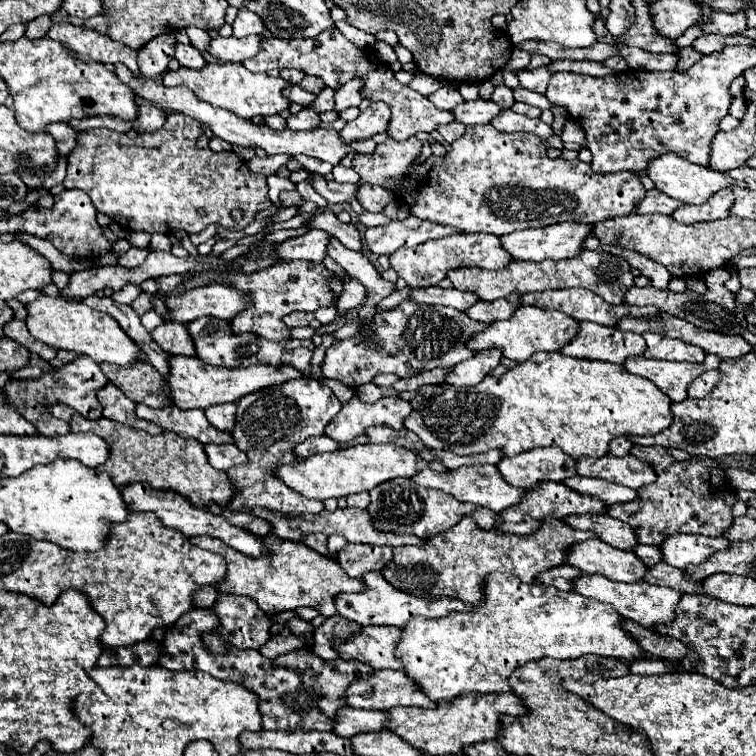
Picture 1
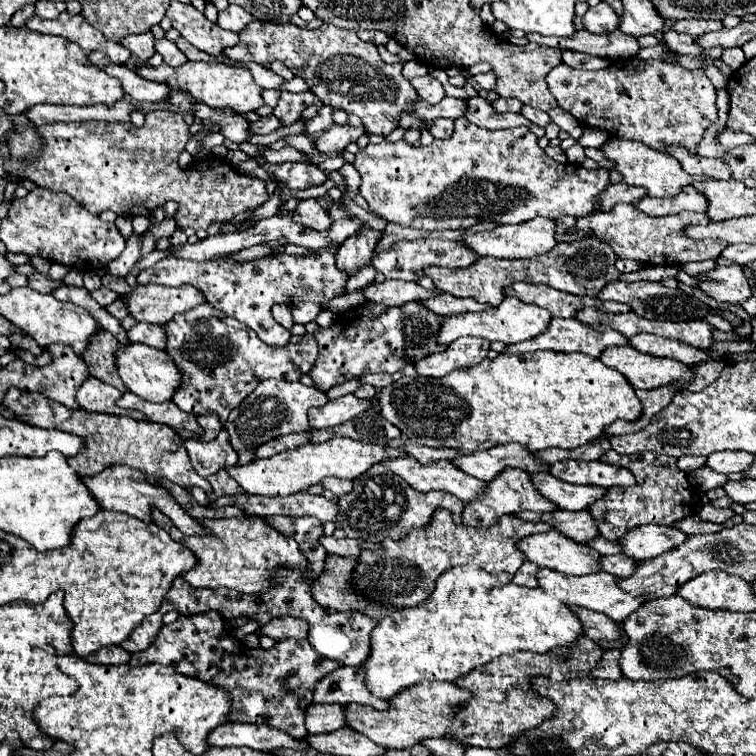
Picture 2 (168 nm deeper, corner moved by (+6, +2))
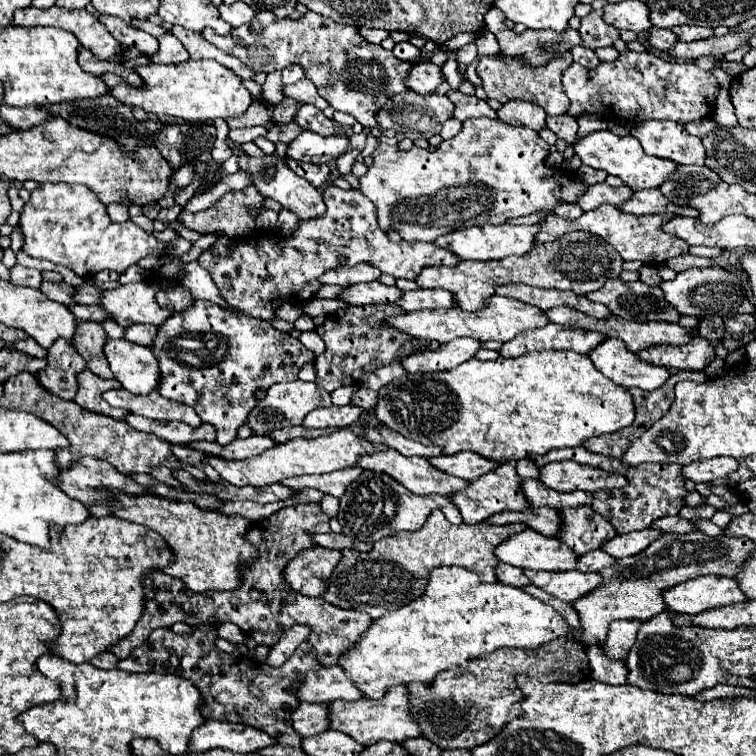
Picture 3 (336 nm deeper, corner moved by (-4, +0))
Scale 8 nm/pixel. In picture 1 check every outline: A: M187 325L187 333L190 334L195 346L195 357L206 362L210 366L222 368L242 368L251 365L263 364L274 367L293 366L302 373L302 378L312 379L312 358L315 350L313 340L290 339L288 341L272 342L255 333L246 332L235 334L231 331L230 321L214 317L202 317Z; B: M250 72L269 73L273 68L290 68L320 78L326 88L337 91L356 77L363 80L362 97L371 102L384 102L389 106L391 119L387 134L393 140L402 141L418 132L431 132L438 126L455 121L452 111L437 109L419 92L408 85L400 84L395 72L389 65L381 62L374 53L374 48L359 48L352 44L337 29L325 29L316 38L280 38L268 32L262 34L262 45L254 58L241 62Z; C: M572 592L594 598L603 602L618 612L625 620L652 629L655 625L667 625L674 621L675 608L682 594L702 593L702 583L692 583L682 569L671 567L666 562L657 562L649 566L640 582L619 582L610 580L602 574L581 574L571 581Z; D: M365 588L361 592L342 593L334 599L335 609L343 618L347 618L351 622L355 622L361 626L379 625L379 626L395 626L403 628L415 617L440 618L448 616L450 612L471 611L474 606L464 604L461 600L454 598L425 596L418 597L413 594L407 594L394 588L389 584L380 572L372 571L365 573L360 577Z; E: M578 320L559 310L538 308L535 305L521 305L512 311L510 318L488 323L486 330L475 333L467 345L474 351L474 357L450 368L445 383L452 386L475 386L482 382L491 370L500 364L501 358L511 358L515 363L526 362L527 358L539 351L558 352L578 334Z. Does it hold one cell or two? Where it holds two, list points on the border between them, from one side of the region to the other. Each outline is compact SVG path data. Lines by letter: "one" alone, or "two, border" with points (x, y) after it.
A: one
B: one
C: two, border (643, 581), (667, 585), (678, 589), (682, 593)
D: one
E: two, border (475, 352), (489, 346), (496, 346), (504, 355)

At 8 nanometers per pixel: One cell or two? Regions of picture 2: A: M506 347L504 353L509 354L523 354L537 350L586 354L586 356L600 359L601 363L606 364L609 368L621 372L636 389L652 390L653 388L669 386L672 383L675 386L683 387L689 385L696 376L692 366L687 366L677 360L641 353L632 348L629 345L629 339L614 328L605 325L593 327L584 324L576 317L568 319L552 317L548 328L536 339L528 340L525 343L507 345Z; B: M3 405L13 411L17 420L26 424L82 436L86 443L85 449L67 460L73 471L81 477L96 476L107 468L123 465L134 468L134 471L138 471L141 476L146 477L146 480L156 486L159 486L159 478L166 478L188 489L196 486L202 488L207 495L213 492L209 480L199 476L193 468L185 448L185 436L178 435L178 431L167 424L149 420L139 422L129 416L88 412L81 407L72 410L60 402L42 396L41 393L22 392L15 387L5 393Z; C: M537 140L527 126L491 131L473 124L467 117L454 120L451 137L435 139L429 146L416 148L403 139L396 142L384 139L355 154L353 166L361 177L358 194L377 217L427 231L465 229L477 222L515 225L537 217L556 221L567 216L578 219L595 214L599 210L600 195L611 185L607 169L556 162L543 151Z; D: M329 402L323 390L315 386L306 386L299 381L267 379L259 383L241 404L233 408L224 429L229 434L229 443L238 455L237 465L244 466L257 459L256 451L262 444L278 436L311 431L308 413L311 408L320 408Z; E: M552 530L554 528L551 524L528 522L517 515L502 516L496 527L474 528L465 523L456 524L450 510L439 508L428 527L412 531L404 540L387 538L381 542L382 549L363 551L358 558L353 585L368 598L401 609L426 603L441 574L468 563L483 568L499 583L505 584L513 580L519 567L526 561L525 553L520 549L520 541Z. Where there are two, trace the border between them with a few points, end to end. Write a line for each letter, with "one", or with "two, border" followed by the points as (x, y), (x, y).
A: two, border (628, 345), (607, 347), (600, 354), (600, 358)
B: one
C: one
D: one
E: one

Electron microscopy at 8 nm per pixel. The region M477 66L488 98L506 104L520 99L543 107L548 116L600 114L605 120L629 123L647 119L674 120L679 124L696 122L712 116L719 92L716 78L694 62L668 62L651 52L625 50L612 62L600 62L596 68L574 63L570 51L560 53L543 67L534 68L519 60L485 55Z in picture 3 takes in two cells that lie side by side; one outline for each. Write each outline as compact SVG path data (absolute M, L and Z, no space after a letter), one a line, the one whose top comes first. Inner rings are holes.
M625 50L612 62L600 62L596 68L585 68L581 64L573 63L566 68L562 76L562 88L569 98L570 116L581 114L600 114L605 120L625 120L629 123L640 122L647 119L674 120L679 124L696 122L701 118L712 116L715 110L715 101L719 92L719 83L716 78L706 72L694 62L684 63L668 62L654 56L651 52Z
M570 51L560 53L543 67L534 68L522 64L519 60L511 58L500 58L500 55L485 55L477 66L477 74L483 82L483 90L488 98L493 98L506 104L509 100L520 99L533 102L543 107L548 116L560 116L568 114L570 107L569 98L562 88L562 76L566 68L574 63Z

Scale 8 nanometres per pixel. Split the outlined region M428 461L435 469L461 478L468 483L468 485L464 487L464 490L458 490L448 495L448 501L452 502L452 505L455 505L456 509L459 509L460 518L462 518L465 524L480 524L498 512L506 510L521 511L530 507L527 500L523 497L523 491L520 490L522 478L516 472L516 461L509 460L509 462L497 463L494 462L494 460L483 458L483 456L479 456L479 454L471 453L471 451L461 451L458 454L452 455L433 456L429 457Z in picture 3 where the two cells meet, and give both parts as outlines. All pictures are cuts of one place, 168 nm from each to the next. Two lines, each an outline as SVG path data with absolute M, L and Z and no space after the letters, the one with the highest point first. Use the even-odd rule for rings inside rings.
M461 451L458 454L452 455L433 456L429 457L428 461L435 469L461 478L466 482L471 482L472 479L487 474L488 471L496 468L498 465L494 460L483 458L483 456L471 453L471 451Z
M516 461L498 463L496 468L474 478L464 490L458 490L448 495L448 501L459 509L460 518L465 524L480 524L485 519L497 514L498 512L521 511L530 507L527 500L523 497L523 491L520 490L521 477L516 472Z

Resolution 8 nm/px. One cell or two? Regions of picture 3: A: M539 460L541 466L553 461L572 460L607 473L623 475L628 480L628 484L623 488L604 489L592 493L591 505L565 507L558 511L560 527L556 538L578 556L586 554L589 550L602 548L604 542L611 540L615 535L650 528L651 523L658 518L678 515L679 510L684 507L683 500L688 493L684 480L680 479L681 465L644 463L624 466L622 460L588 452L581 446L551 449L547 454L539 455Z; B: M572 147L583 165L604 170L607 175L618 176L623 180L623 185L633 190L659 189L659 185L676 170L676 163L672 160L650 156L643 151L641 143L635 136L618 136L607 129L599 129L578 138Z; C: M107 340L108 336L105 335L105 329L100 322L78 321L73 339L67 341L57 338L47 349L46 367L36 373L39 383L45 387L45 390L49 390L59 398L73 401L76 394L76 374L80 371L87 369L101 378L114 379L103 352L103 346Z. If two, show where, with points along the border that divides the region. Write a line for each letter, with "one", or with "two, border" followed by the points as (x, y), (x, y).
A: two, border (591, 505), (612, 525), (617, 534)
B: one
C: two, border (70, 341), (83, 358), (86, 368)

